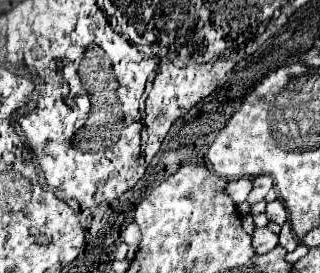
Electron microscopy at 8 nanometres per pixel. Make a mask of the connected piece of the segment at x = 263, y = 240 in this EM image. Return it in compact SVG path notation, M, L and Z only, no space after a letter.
M258 228L252 236L252 246L256 248L258 254L268 254L270 250L274 250L278 244L278 236L268 230L268 228Z

